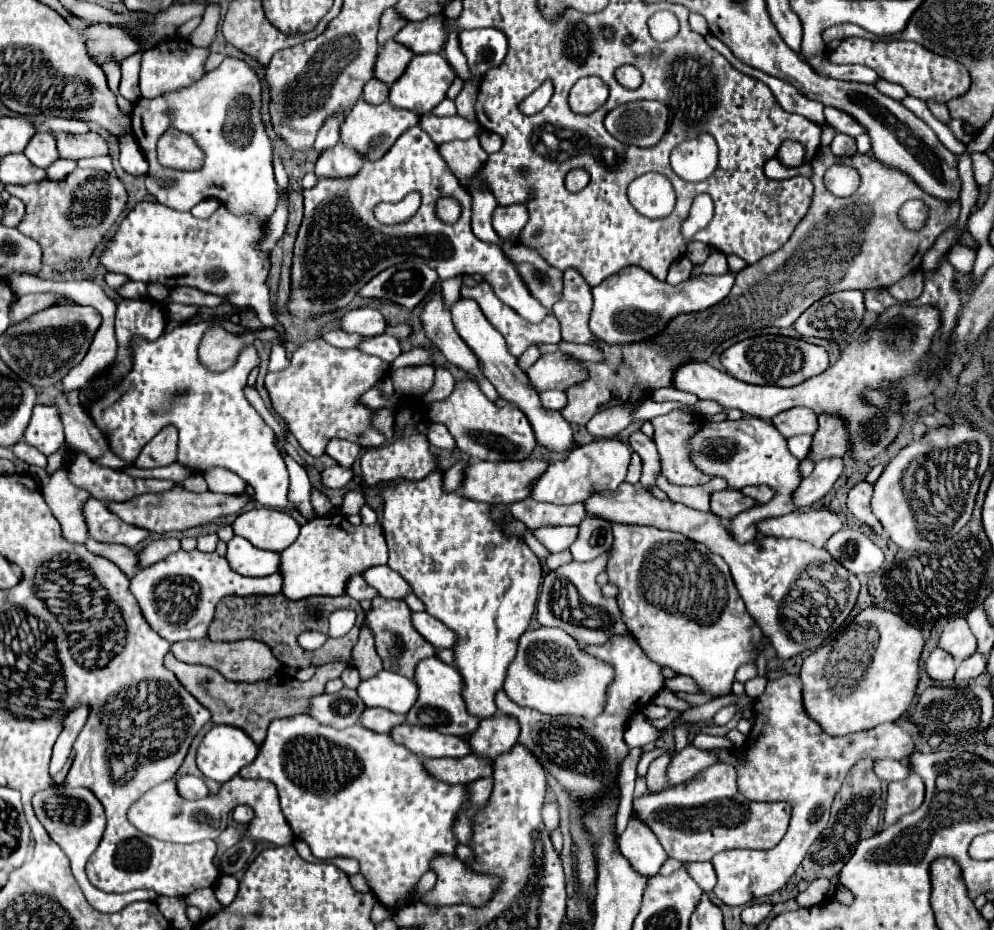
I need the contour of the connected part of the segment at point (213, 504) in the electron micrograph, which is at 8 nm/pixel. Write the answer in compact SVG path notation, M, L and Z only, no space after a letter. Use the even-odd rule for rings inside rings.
M175 484L171 490L165 490L159 494L141 494L127 502L107 502L107 506L123 522L147 528L151 532L171 532L171 530L187 530L193 526L209 524L213 518L219 518L219 516L237 514L247 502L249 502L247 494L245 496L227 496L227 494L215 494L215 492L195 494L185 490L181 484Z

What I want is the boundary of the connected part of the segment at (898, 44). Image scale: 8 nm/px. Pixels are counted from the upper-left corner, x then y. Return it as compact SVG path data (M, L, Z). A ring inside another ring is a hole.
M845 38L835 50L829 54L829 62L833 64L863 64L887 80L903 86L909 96L915 96L919 100L933 100L939 104L947 104L949 100L965 94L969 90L969 72L963 64L953 62L951 58L937 56L935 52L929 52L917 42L905 42L905 40L869 40L869 38Z

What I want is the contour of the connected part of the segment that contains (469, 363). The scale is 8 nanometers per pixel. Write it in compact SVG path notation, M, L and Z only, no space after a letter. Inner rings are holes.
M433 294L431 300L427 302L423 314L421 314L421 322L423 328L429 336L429 340L433 342L433 346L437 346L441 350L441 354L455 366L459 366L461 370L465 370L467 374L477 378L477 384L481 386L481 392L489 398L489 400L497 400L499 394L495 390L495 386L485 378L481 364L477 362L477 356L469 350L469 346L455 334L453 324L451 324L451 314L449 310L443 308L443 300L441 294Z

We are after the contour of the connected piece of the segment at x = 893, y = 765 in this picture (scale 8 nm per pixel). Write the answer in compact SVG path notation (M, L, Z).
M885 758L883 760L875 760L873 770L885 782L907 778L907 766L901 764L901 762L897 762L897 760L891 760L891 758L887 758L887 760Z

